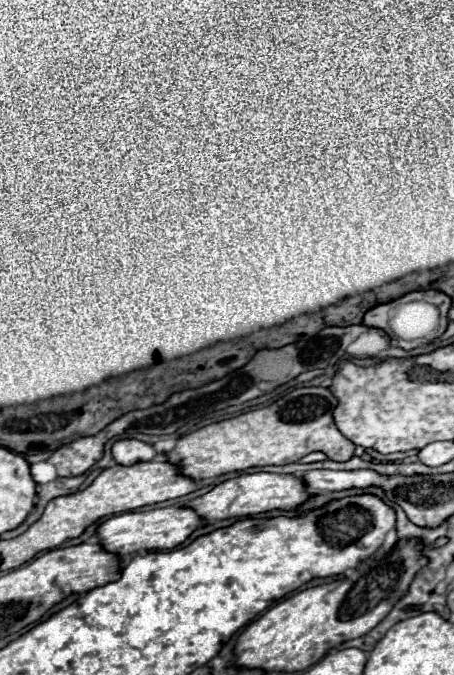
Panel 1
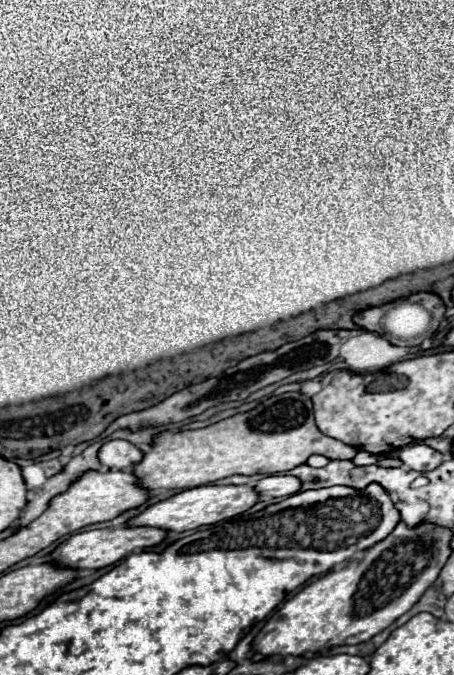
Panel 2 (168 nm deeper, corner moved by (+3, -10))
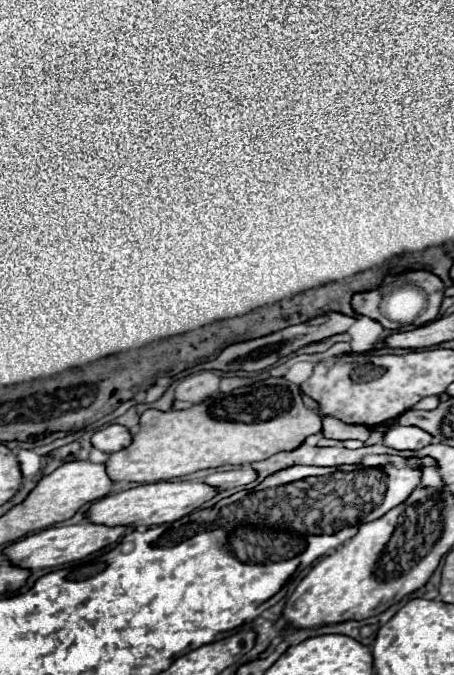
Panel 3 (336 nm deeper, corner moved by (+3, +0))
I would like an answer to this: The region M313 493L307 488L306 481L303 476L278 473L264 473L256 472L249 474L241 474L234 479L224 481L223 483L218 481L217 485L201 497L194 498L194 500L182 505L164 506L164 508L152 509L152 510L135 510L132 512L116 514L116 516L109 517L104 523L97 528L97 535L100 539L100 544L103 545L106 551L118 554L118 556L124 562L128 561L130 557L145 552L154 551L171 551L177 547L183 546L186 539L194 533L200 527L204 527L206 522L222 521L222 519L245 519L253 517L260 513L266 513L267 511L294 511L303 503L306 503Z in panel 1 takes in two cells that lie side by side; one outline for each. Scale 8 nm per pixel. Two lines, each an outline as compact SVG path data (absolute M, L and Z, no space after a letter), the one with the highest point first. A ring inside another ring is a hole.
M256 472L249 474L241 474L234 479L224 481L223 483L218 481L217 485L201 497L194 498L194 500L185 503L185 506L192 507L198 515L201 515L205 519L205 522L216 522L222 521L222 519L245 519L253 517L260 513L266 513L267 511L294 511L303 503L306 503L310 497L313 496L313 493L307 488L306 481L304 481L303 476L284 474L279 475L278 473L264 473Z
M173 505L152 510L135 510L109 517L97 528L100 544L106 551L118 554L124 562L130 557L145 552L171 551L183 546L186 539L200 527L204 527L205 519L198 515L192 507Z

